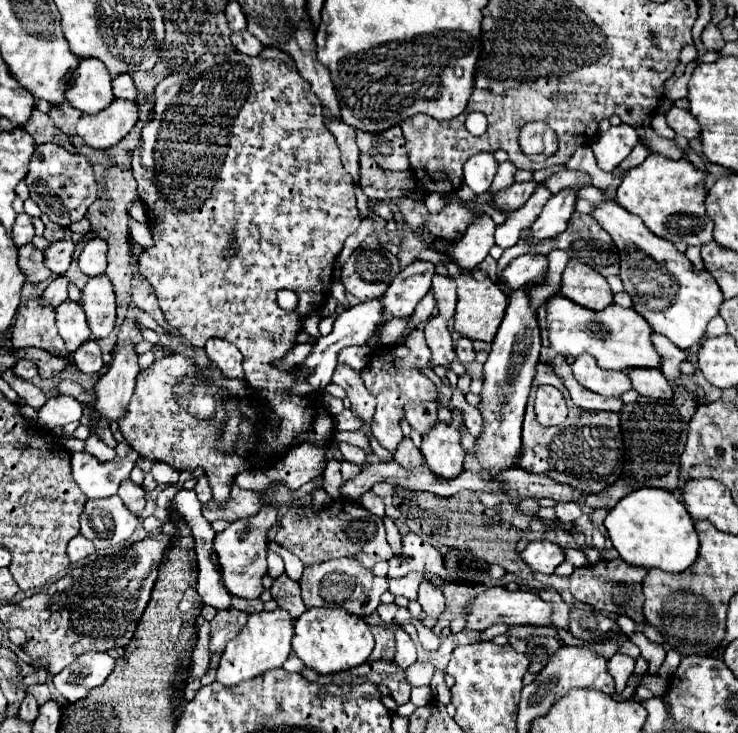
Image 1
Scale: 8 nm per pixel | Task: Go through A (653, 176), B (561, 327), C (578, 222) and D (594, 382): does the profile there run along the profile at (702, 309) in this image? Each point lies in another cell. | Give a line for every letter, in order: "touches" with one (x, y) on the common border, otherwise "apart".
A: touches (644, 223)
B: touches (643, 317)
C: touches (611, 239)
D: apart

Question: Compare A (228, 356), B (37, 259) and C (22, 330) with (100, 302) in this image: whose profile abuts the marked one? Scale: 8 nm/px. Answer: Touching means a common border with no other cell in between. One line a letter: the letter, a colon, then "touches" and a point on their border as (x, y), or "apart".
A: apart
B: apart
C: apart

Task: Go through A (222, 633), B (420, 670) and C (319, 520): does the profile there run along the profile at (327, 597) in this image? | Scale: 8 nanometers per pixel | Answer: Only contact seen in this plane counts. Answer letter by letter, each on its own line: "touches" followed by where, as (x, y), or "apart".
A: apart
B: apart
C: touches (341, 557)

